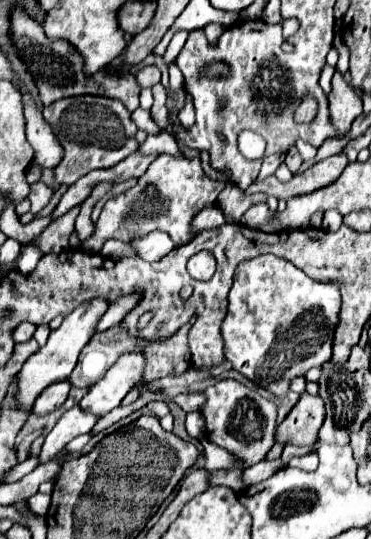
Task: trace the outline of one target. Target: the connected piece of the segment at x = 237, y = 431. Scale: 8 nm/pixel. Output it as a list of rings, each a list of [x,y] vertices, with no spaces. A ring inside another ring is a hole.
[[[235,379],[217,381],[209,389],[205,389],[207,403],[201,409],[205,421],[207,421],[207,437],[211,443],[227,449],[235,459],[239,459],[239,465],[223,471],[211,471],[209,473],[209,485],[225,485],[233,489],[237,495],[245,489],[241,475],[243,469],[259,463],[267,457],[271,447],[275,445],[275,433],[277,433],[277,407],[269,399],[261,397],[257,391],[241,385]]]

